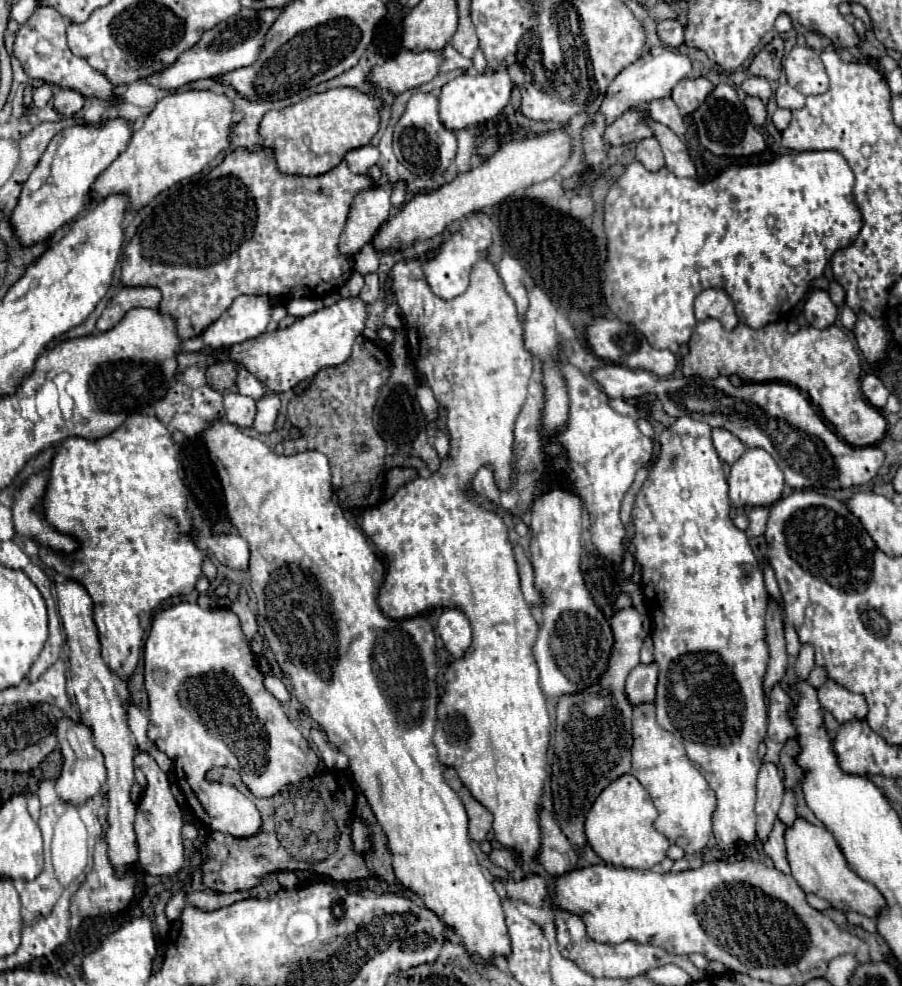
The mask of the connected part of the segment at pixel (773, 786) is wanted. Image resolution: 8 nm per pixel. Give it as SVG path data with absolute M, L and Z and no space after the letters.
M764 764L758 774L758 800L756 800L756 832L758 840L766 842L776 822L778 808L784 796L784 780L774 764Z

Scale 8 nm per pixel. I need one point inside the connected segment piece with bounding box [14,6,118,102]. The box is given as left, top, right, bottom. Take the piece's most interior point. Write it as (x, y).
(40, 45)

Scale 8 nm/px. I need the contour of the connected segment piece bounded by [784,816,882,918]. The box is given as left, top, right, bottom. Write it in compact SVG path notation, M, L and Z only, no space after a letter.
M798 816L792 826L786 826L784 840L792 876L806 894L826 898L832 908L844 912L858 912L868 918L874 918L878 914L878 908L882 908L882 894L870 882L862 880L860 876L854 876L854 872L846 868L846 860L842 860L842 852L838 852L834 836L824 826L810 824L808 820Z

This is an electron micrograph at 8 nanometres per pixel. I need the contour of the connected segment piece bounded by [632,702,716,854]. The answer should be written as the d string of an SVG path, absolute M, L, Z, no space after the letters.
M652 702L634 706L632 738L632 776L648 790L658 810L654 828L664 834L670 844L678 844L686 854L704 850L712 836L712 812L716 810L714 790L688 760L682 742L658 726Z

